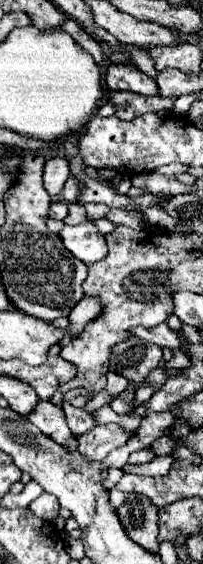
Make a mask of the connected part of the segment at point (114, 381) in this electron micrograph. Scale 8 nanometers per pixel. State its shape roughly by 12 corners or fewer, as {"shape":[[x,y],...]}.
{"shape":[[108,372],[108,392],[118,396],[126,390],[128,380]]}

